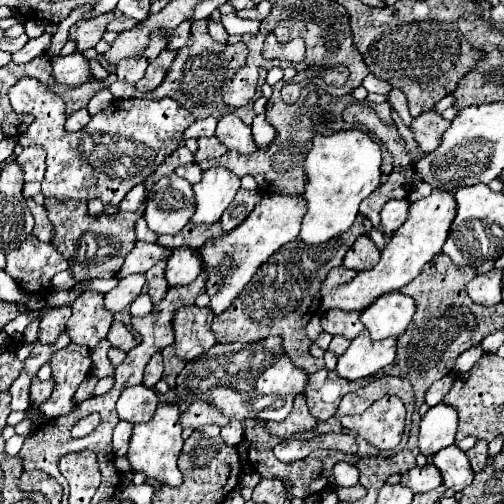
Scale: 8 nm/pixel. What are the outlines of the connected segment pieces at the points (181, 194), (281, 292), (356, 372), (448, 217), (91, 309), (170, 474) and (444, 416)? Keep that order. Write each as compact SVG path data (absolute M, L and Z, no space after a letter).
M176 174L160 178L146 192L144 218L148 228L156 234L176 234L180 232L194 212L192 184Z
M358 216L348 232L334 236L324 244L304 244L300 238L296 238L276 250L244 286L236 302L232 302L226 312L214 316L212 332L216 336L216 342L258 342L268 336L280 336L284 352L300 370L308 372L308 376L322 370L324 360L310 354L312 340L306 334L306 324L320 308L320 284L334 266L340 266L344 262L348 248L352 248L362 230L362 216Z
M368 330L358 334L348 350L338 358L336 374L346 380L358 380L372 376L384 366L392 364L396 358L396 340L386 338L380 342L370 340Z
M434 190L428 198L420 198L412 202L406 222L392 234L390 242L384 246L380 262L372 270L358 272L348 284L336 286L326 298L322 298L324 310L340 308L342 312L348 312L348 314L350 312L360 314L364 312L364 308L376 302L382 294L400 290L402 286L412 282L420 274L424 264L428 264L440 252L454 216L456 216L456 202L450 192Z
M97 291L82 293L71 305L74 328L70 326L70 340L88 348L94 348L102 338L106 338L112 314L104 308L104 294Z
M158 404L158 410L154 412L152 420L144 424L136 424L132 430L130 438L130 448L126 458L130 460L132 472L142 472L148 478L158 480L158 484L168 484L168 486L180 486L182 484L182 474L176 466L176 460L182 450L182 426L178 422L180 408L178 404Z
M446 404L432 406L420 422L418 448L424 456L434 456L438 450L450 446L456 436L458 416L456 410Z

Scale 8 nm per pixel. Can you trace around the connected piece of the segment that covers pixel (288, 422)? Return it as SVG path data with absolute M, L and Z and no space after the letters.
M299 394L294 399L290 414L282 422L258 420L258 424L264 424L264 428L268 428L268 432L274 434L274 436L288 438L288 436L292 436L296 432L310 432L310 430L314 430L318 420L310 414L305 395Z

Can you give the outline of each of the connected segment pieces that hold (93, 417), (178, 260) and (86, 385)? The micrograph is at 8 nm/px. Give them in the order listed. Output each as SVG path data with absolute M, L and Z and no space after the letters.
M92 413L90 416L78 420L72 426L72 438L80 438L93 432L100 423L100 416L98 413Z
M176 248L172 258L168 260L166 280L168 286L186 286L194 282L200 272L202 272L202 264L196 252L192 248Z
M86 378L86 380L80 384L80 388L76 390L76 394L74 394L74 402L88 400L88 398L92 396L92 392L94 392L94 386L96 386L96 378Z

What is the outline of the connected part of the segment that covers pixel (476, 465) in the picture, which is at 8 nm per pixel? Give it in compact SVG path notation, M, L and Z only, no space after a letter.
M478 440L474 448L470 448L468 452L468 458L470 458L470 464L474 468L474 472L480 472L486 464L486 458L488 458L488 442L486 440Z

